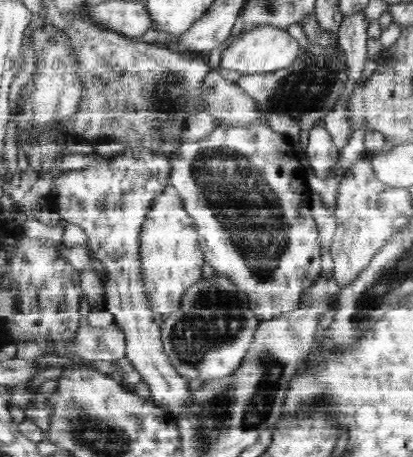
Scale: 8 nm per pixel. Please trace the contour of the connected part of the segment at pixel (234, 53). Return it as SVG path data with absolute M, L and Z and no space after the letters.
M262 26L256 30L249 31L248 34L237 37L237 40L224 54L221 67L244 75L278 71L282 68L290 67L302 52L303 50L300 48L298 41L290 36L287 31L270 26Z

